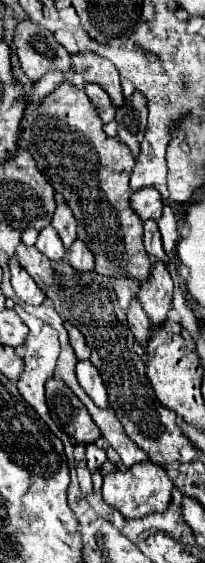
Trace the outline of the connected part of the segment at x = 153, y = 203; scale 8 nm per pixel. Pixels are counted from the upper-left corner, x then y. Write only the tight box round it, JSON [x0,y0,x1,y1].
[130,189,162,221]

